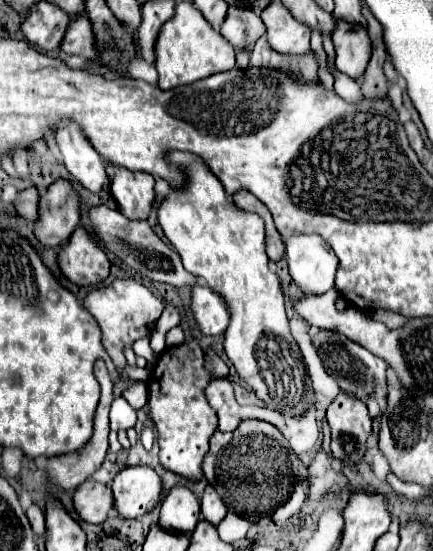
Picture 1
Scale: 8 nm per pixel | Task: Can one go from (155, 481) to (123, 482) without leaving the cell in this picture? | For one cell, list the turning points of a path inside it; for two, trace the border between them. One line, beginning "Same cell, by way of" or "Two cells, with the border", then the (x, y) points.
Same cell, by way of (139, 477)

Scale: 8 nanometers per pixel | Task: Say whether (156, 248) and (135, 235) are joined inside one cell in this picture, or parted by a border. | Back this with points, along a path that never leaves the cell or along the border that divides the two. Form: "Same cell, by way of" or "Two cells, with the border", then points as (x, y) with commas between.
Same cell, by way of (147, 241)

